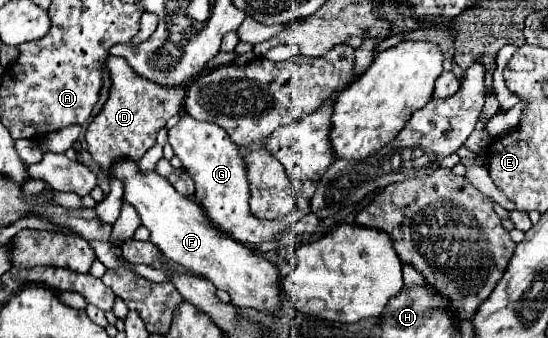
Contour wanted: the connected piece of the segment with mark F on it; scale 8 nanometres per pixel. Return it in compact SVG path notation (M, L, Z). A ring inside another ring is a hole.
M119 159L111 165L107 179L119 179L123 183L123 201L135 207L141 225L151 233L149 241L157 245L165 257L193 273L201 273L217 289L227 291L231 303L237 307L253 307L257 311L273 311L279 307L277 267L271 261L257 257L247 245L213 229L203 209L189 197L177 193L165 177L155 171L141 171L133 159Z

